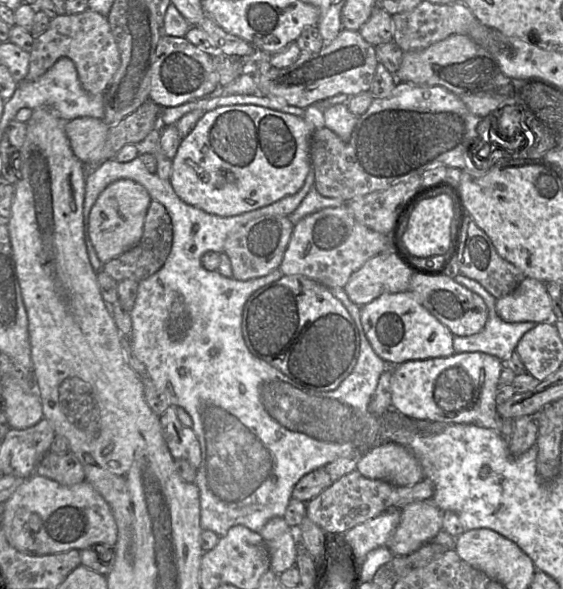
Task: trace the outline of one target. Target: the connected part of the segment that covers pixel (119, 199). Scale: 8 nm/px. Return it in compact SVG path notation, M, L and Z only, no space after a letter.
M130 179L117 180L100 193L90 211L88 234L103 264L130 250L140 241L151 201L146 188Z

